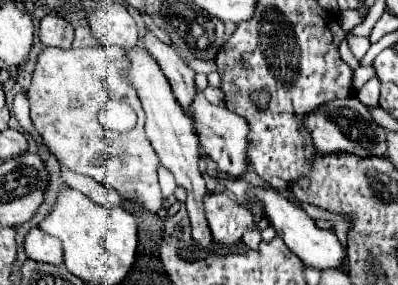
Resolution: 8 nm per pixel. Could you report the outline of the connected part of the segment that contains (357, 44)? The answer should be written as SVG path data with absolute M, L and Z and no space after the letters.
M352 36L352 38L348 40L348 46L350 46L352 54L354 54L358 60L362 60L364 54L366 54L366 50L368 50L368 46L370 46L370 40L368 40L368 38L360 38L360 36Z

